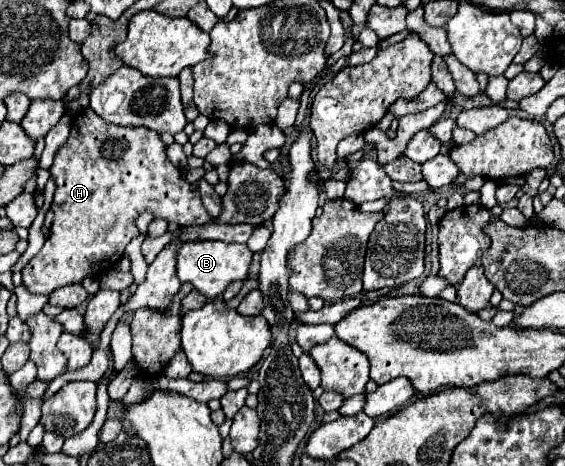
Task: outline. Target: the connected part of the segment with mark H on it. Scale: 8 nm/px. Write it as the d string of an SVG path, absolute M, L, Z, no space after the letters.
M91 107L79 111L73 117L71 135L67 143L57 151L49 171L57 183L57 191L51 203L51 211L55 215L51 235L47 237L43 249L21 271L23 285L29 293L35 295L51 295L55 289L81 283L85 277L99 277L99 273L111 271L115 263L123 257L123 251L129 241L137 237L135 219L143 211L151 211L157 219L175 221L181 227L205 225L211 219L201 205L197 187L189 185L183 179L183 173L169 163L159 133L147 127L121 127L105 123Z

